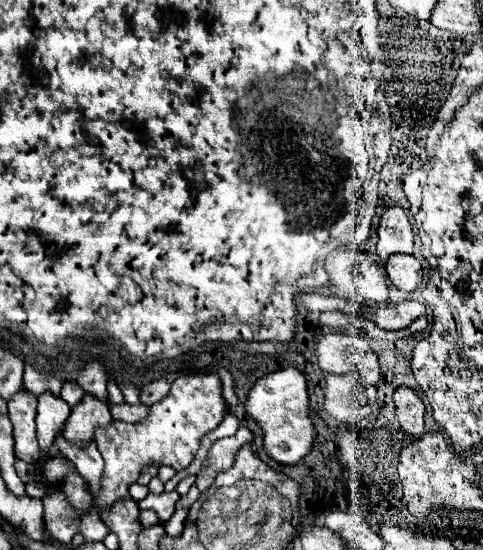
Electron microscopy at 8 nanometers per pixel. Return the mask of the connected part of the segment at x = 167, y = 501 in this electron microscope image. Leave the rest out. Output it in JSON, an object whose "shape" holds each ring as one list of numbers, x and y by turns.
{"shape":[[164,491,164,493,160,493,160,495,148,493,142,501,138,501,138,505,140,505,140,507,158,507,158,515,160,515,160,519,162,519,162,523,164,523,164,521,168,521,170,515,174,513,174,505,176,505,178,499,180,499,180,495,178,495,176,491,172,491,172,493]]}

